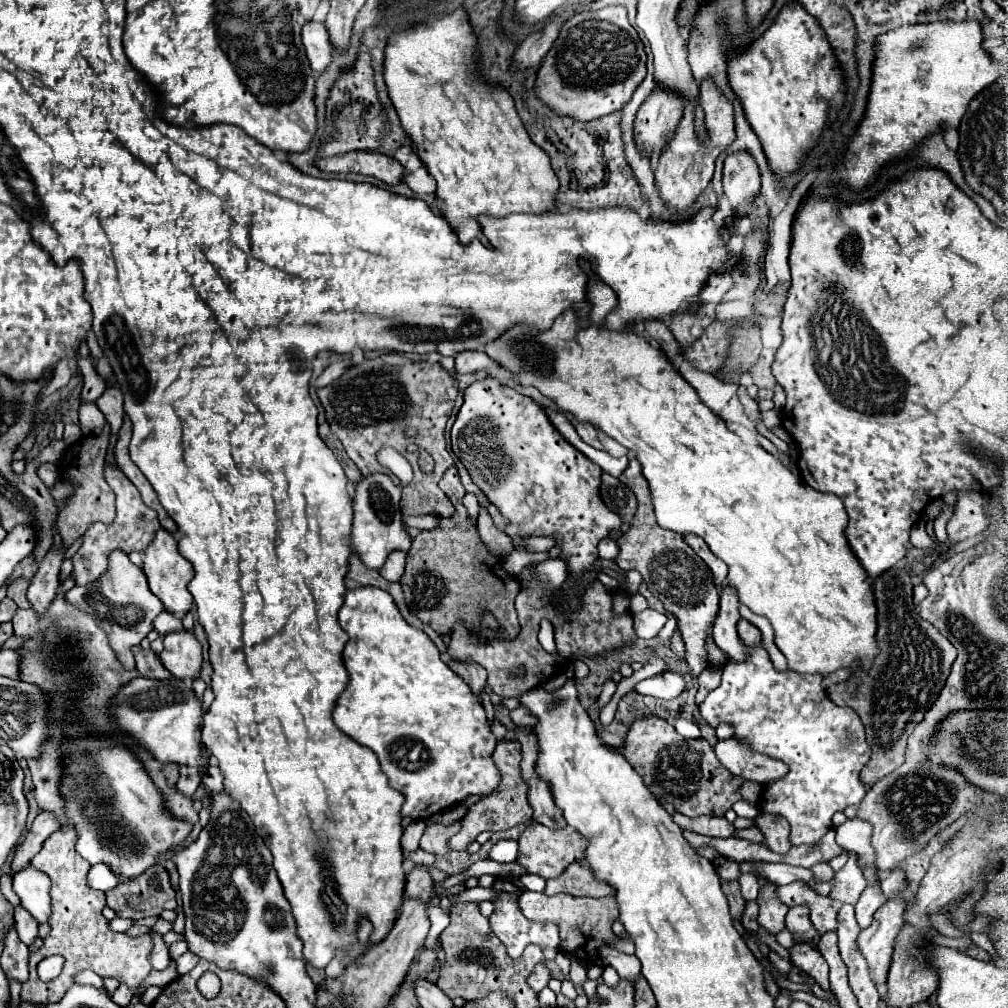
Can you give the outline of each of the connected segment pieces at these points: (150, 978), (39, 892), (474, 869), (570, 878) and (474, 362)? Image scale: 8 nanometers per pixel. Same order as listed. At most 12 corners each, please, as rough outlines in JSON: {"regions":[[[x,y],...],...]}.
{"regions":[[[176,962],[166,970],[152,970],[136,994],[150,986],[166,988],[176,978]],[[28,866],[14,874],[20,904],[50,918],[50,878]],[[483,859],[436,886],[438,896],[458,882],[484,874],[519,878],[527,871],[517,862]],[[572,862],[546,882],[546,894],[602,898],[614,888],[588,866]],[[460,352],[456,374],[488,374],[494,360],[486,352]]]}

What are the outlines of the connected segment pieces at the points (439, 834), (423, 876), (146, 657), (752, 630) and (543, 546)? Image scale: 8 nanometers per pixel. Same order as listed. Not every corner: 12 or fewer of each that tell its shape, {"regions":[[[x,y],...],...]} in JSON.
{"regions":[[[460,820],[442,826],[428,824],[420,848],[434,856],[450,852],[448,840],[461,828]],[[426,866],[408,874],[404,898],[426,898],[434,880]],[[134,648],[140,676],[168,680],[172,674],[162,666],[154,650]],[[746,620],[738,622],[740,640],[748,646],[760,642],[760,630]],[[546,536],[526,540],[530,552],[548,552],[554,540]]]}

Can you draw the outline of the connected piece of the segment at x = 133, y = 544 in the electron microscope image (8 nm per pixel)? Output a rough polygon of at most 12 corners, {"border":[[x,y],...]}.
{"border":[[106,462],[118,518],[96,522],[72,558],[76,584],[106,572],[108,554],[144,552],[160,528],[136,486]]}

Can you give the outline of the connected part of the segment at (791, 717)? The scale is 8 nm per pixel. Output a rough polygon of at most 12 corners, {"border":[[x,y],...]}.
{"border":[[764,646],[700,704],[788,764],[762,810],[814,844],[860,804],[864,726]]}

